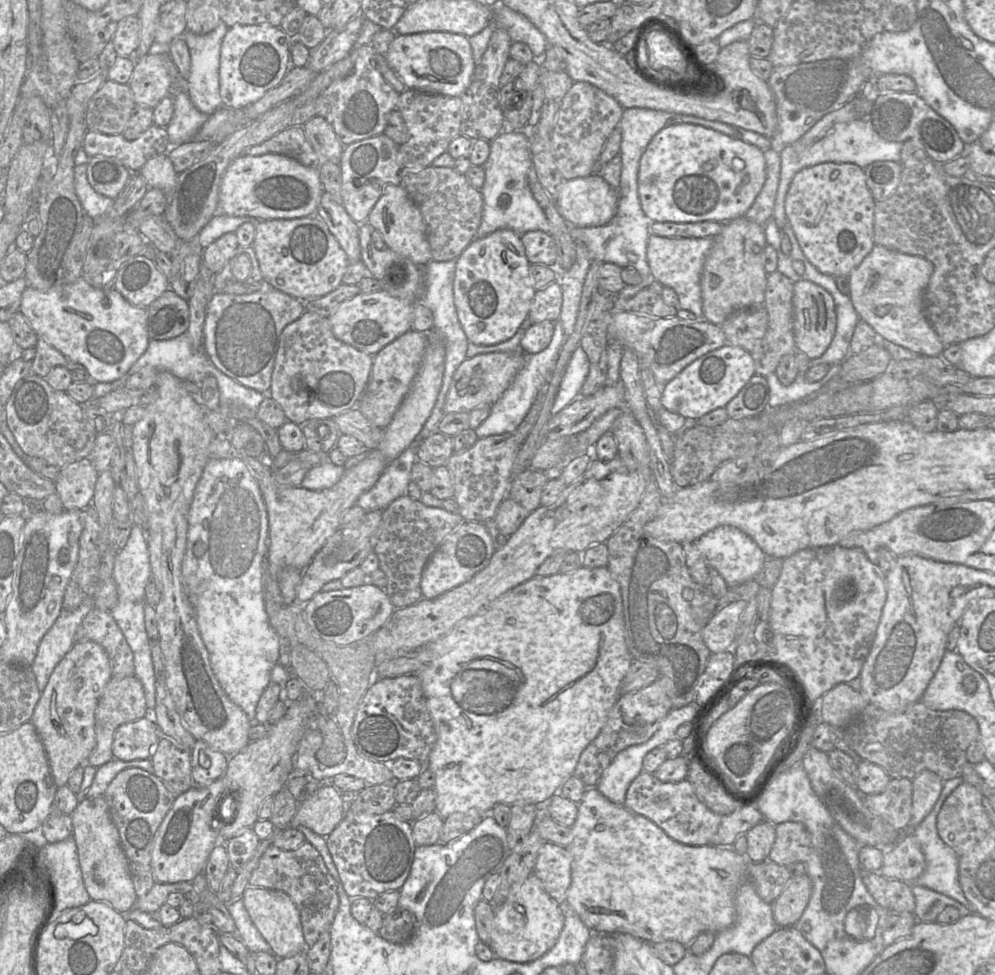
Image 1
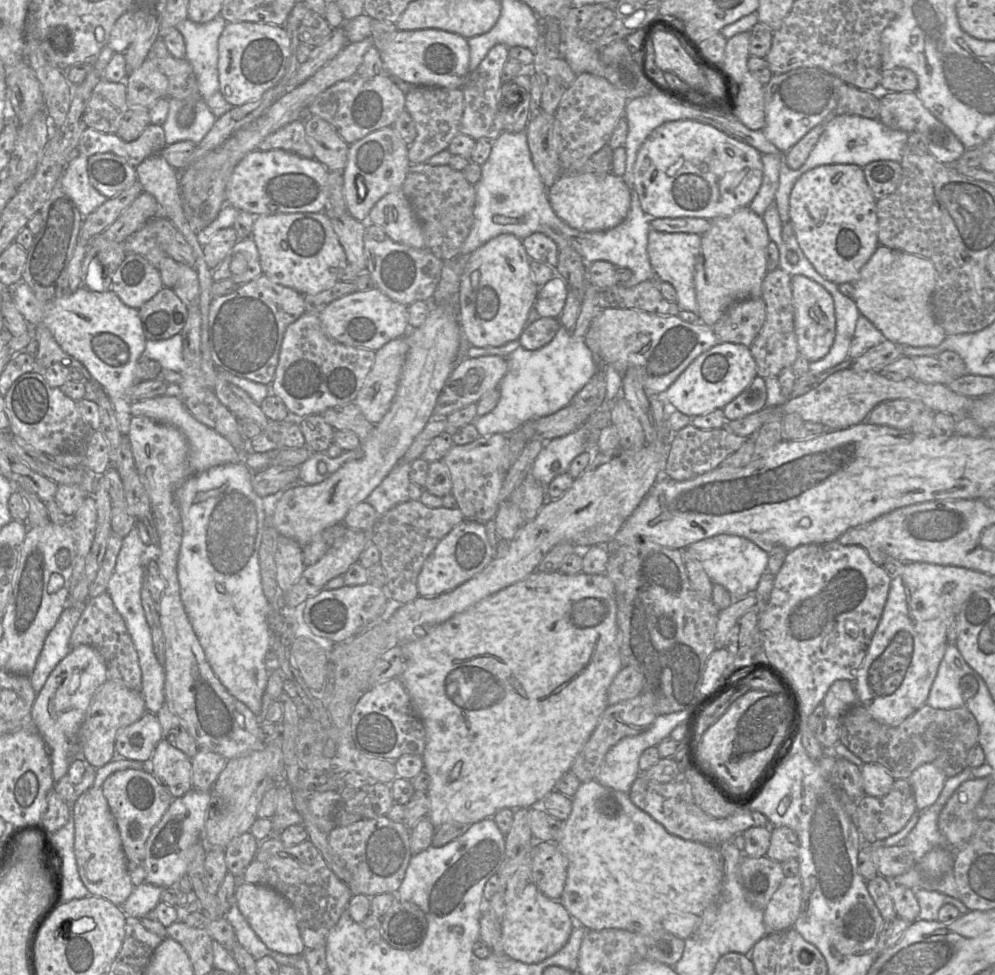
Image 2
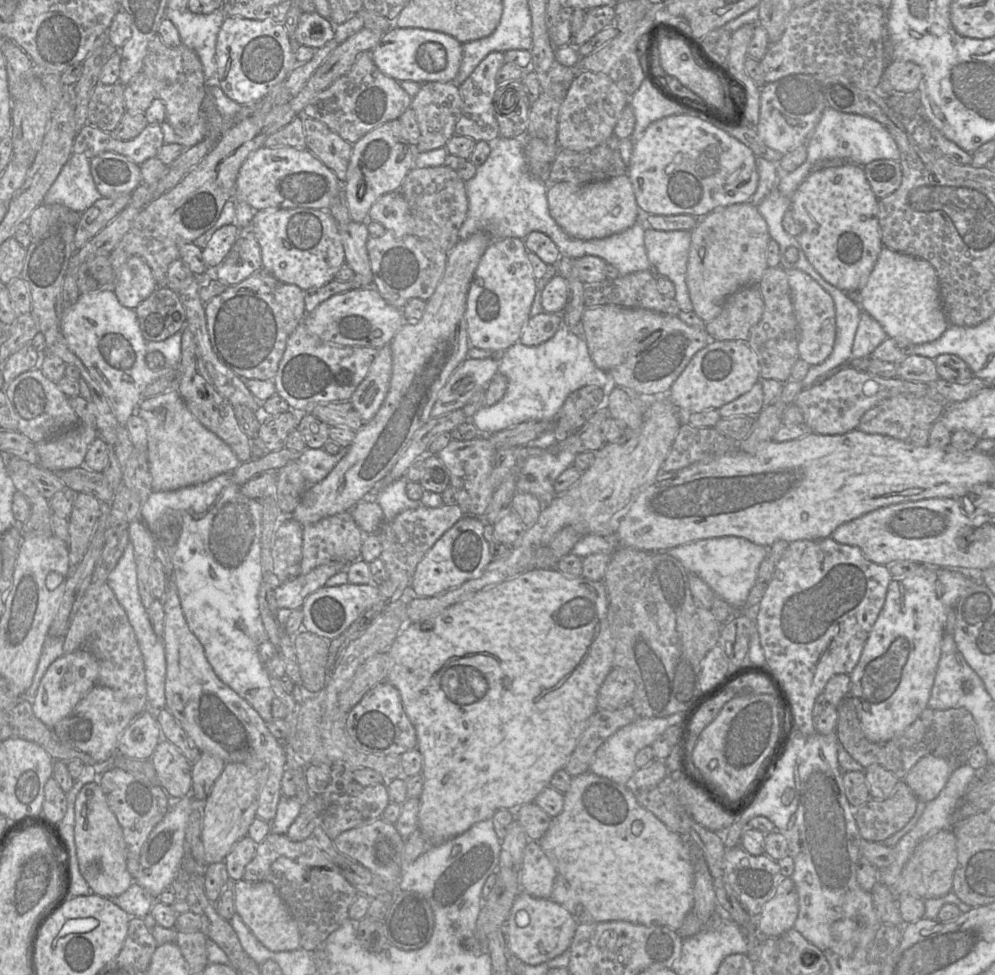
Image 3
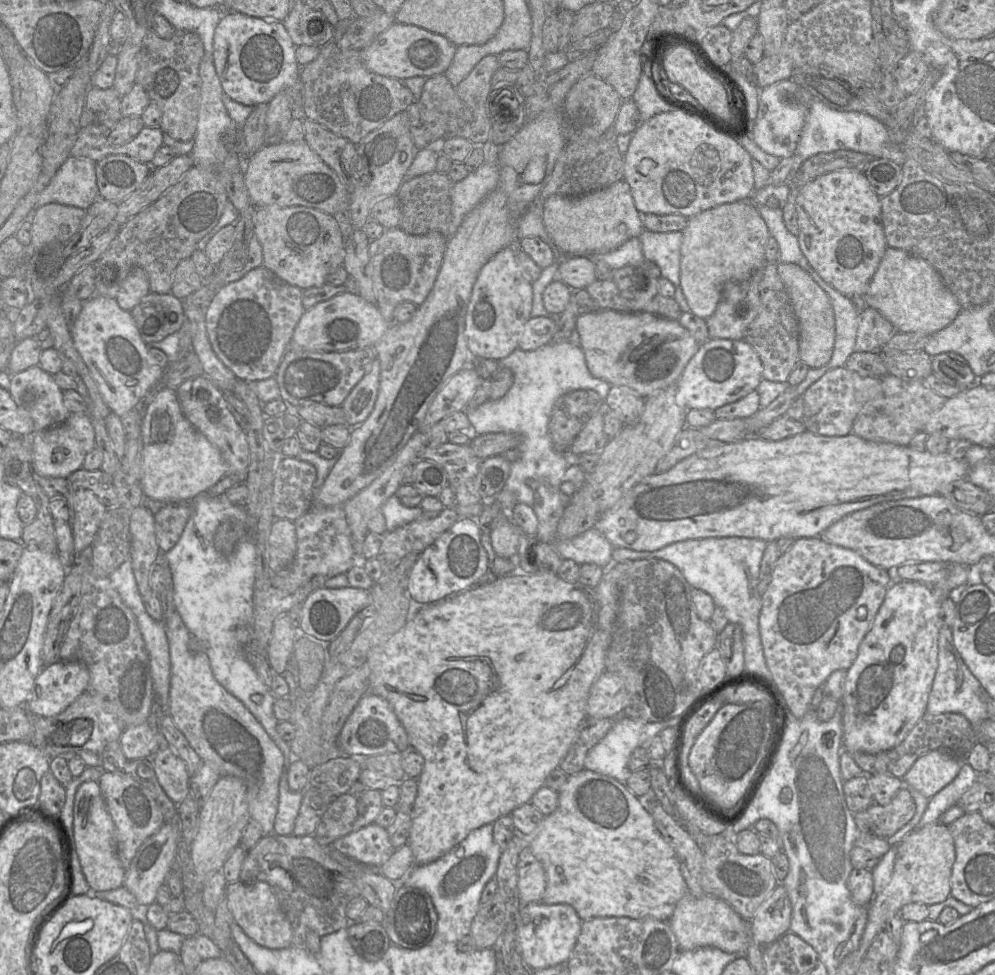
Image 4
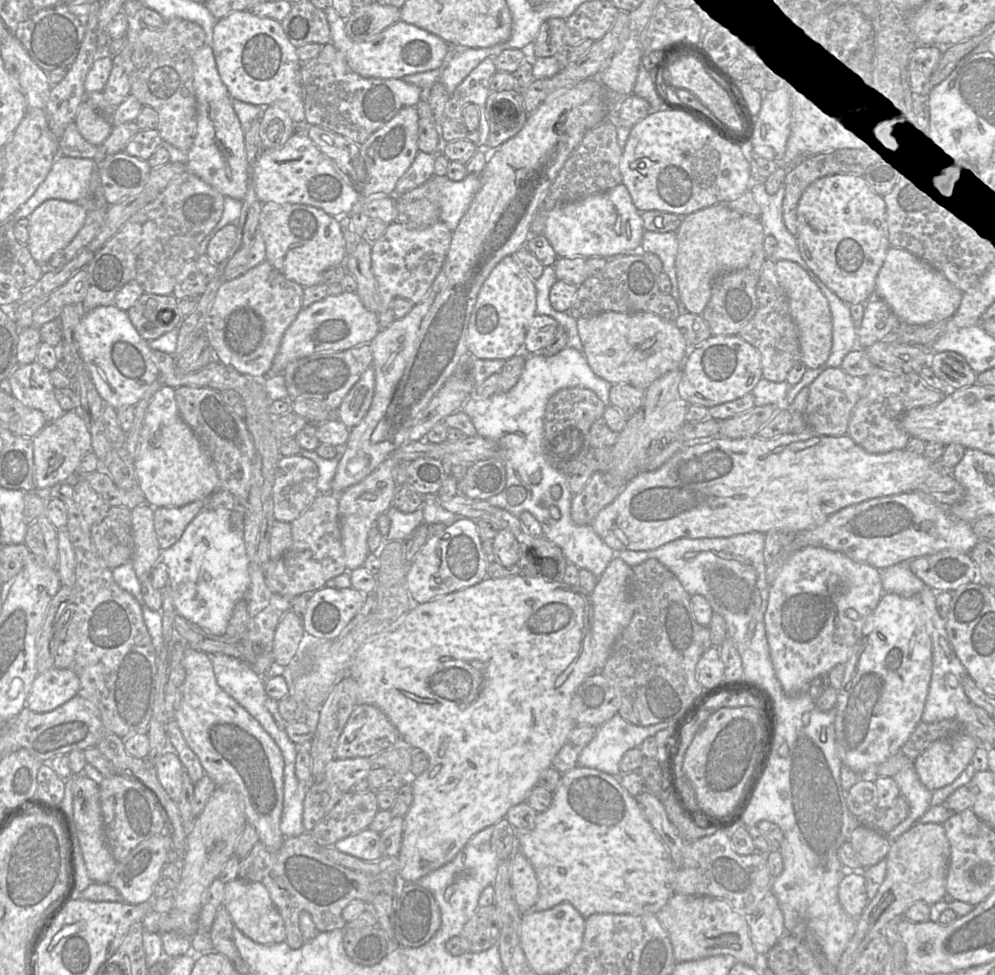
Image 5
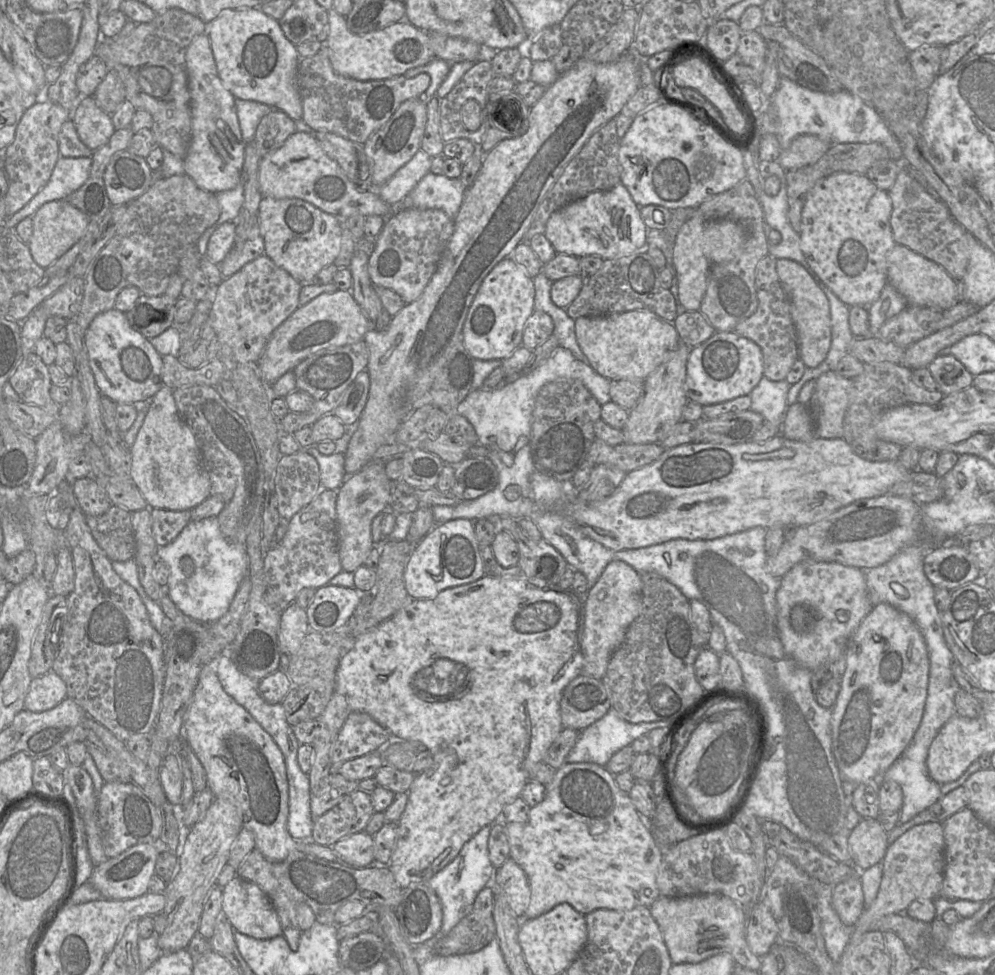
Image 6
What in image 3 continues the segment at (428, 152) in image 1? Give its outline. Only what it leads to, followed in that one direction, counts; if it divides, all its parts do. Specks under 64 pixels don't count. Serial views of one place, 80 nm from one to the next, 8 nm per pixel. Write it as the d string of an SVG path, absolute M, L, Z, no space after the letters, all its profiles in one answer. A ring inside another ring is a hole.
M433 81L422 83L419 92L412 98L410 108L416 113L420 129L420 139L415 147L416 153L443 148L455 135L456 123L462 116L463 100L459 86L454 82Z

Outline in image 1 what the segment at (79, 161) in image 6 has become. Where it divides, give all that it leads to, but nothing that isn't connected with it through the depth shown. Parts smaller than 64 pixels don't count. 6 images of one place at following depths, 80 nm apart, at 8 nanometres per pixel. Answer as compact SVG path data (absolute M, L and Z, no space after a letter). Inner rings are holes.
M76 164L74 187L84 211L94 219L101 219L112 206L114 199L95 191L87 178L88 164Z

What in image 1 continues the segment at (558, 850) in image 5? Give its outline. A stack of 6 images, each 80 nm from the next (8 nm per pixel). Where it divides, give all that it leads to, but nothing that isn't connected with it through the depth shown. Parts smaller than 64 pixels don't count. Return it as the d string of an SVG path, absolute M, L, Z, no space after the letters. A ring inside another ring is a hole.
M589 787L585 790L578 804L576 821L571 829L572 841L566 847L572 856L571 884L567 891L566 905L579 916L593 933L627 933L651 944L672 940L688 946L701 932L718 933L734 924L736 919L736 892L743 880L747 878L749 863L755 862L749 862L746 855L736 852L733 846L693 846L678 842L645 816L630 811L624 805L611 802L597 787Z

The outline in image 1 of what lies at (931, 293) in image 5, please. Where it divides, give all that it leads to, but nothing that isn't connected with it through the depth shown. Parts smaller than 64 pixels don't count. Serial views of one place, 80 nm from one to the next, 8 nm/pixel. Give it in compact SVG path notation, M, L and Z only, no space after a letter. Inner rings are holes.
M874 245L848 276L849 297L860 320L870 325L878 338L920 356L940 356L946 346L928 322L924 309L924 292L933 271L933 263L926 258Z

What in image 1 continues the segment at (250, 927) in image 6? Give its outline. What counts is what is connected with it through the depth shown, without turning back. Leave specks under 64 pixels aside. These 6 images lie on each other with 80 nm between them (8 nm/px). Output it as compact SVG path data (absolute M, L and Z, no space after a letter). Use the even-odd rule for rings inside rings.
M248 886L243 892L242 900L251 921L270 945L272 953L276 958L291 957L307 949L299 911L286 893L278 890Z

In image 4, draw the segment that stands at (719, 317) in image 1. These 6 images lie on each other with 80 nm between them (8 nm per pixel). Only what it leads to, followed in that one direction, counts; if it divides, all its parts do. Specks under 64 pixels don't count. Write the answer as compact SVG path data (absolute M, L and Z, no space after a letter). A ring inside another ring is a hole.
M751 201L721 204L688 218L680 249L680 284L692 313L706 320L716 310L723 286L763 270L768 228Z

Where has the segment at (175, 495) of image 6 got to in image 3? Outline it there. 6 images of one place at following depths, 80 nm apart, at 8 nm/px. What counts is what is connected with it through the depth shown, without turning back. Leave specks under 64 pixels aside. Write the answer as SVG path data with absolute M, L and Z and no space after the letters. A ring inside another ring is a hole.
M178 391L144 397L136 413L147 426L147 452L153 491L173 491L207 482L214 477L232 473L241 463L232 449L216 434L205 428L188 410Z

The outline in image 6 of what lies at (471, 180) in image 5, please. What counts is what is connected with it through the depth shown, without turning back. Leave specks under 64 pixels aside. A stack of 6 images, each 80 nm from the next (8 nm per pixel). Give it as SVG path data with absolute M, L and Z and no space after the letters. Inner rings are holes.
M429 172L398 206L391 206L392 212L411 208L442 210L454 220L467 188L460 178L449 179Z

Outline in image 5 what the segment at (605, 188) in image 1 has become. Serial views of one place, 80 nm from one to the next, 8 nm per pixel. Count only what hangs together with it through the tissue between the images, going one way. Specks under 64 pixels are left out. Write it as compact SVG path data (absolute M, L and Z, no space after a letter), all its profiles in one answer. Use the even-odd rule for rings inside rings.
M620 183L607 192L554 207L547 217L543 235L558 258L612 258L640 254L644 231L641 212L634 206L627 187Z

